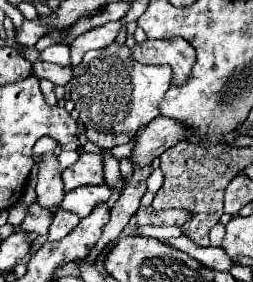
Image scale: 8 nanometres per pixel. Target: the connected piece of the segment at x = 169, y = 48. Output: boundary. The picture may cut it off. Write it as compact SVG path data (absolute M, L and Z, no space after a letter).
M174 37L168 41L156 41L146 39L144 43L138 43L132 49L132 55L138 63L148 65L164 65L168 63L172 67L172 83L182 85L182 81L188 79L188 73L192 71L192 65L196 63L196 51L188 41Z

